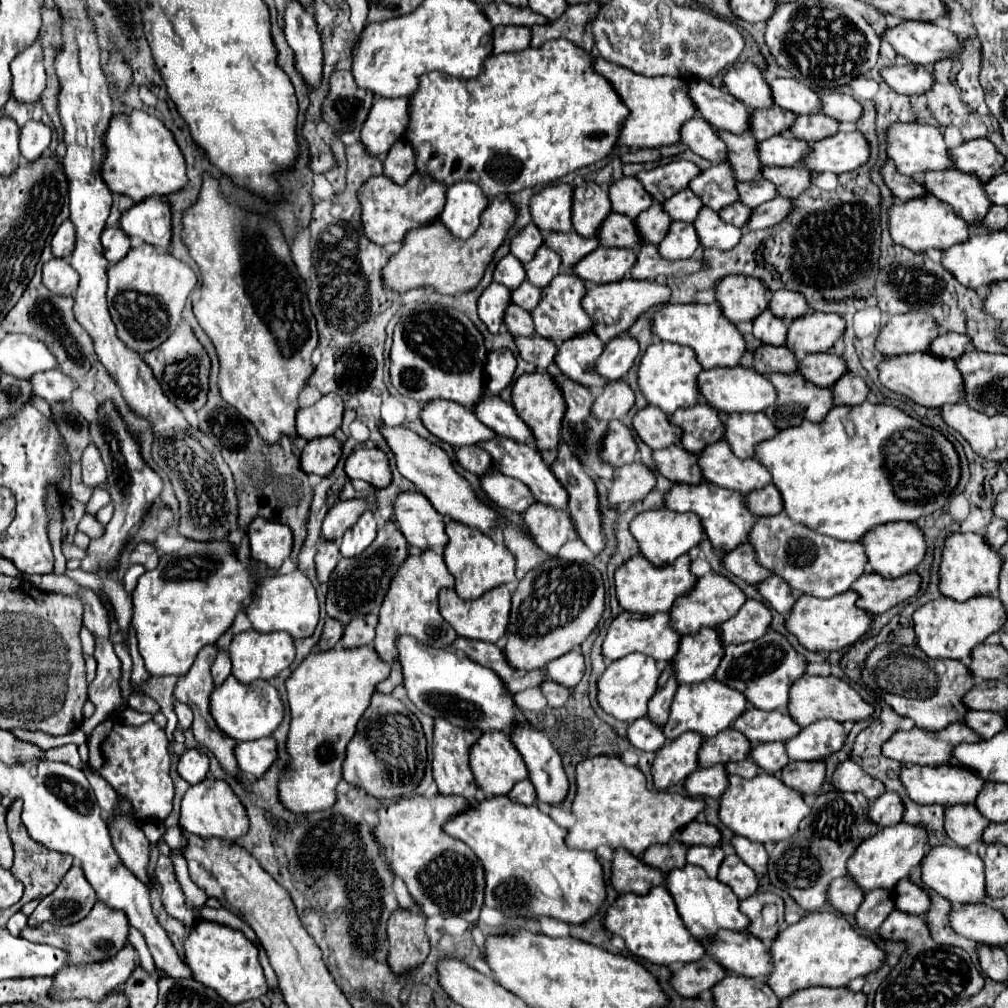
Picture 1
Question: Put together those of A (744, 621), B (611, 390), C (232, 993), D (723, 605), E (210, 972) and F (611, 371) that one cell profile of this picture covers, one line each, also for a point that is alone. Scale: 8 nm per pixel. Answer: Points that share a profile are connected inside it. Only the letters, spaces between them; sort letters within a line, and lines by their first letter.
A
B
C E
D
F

